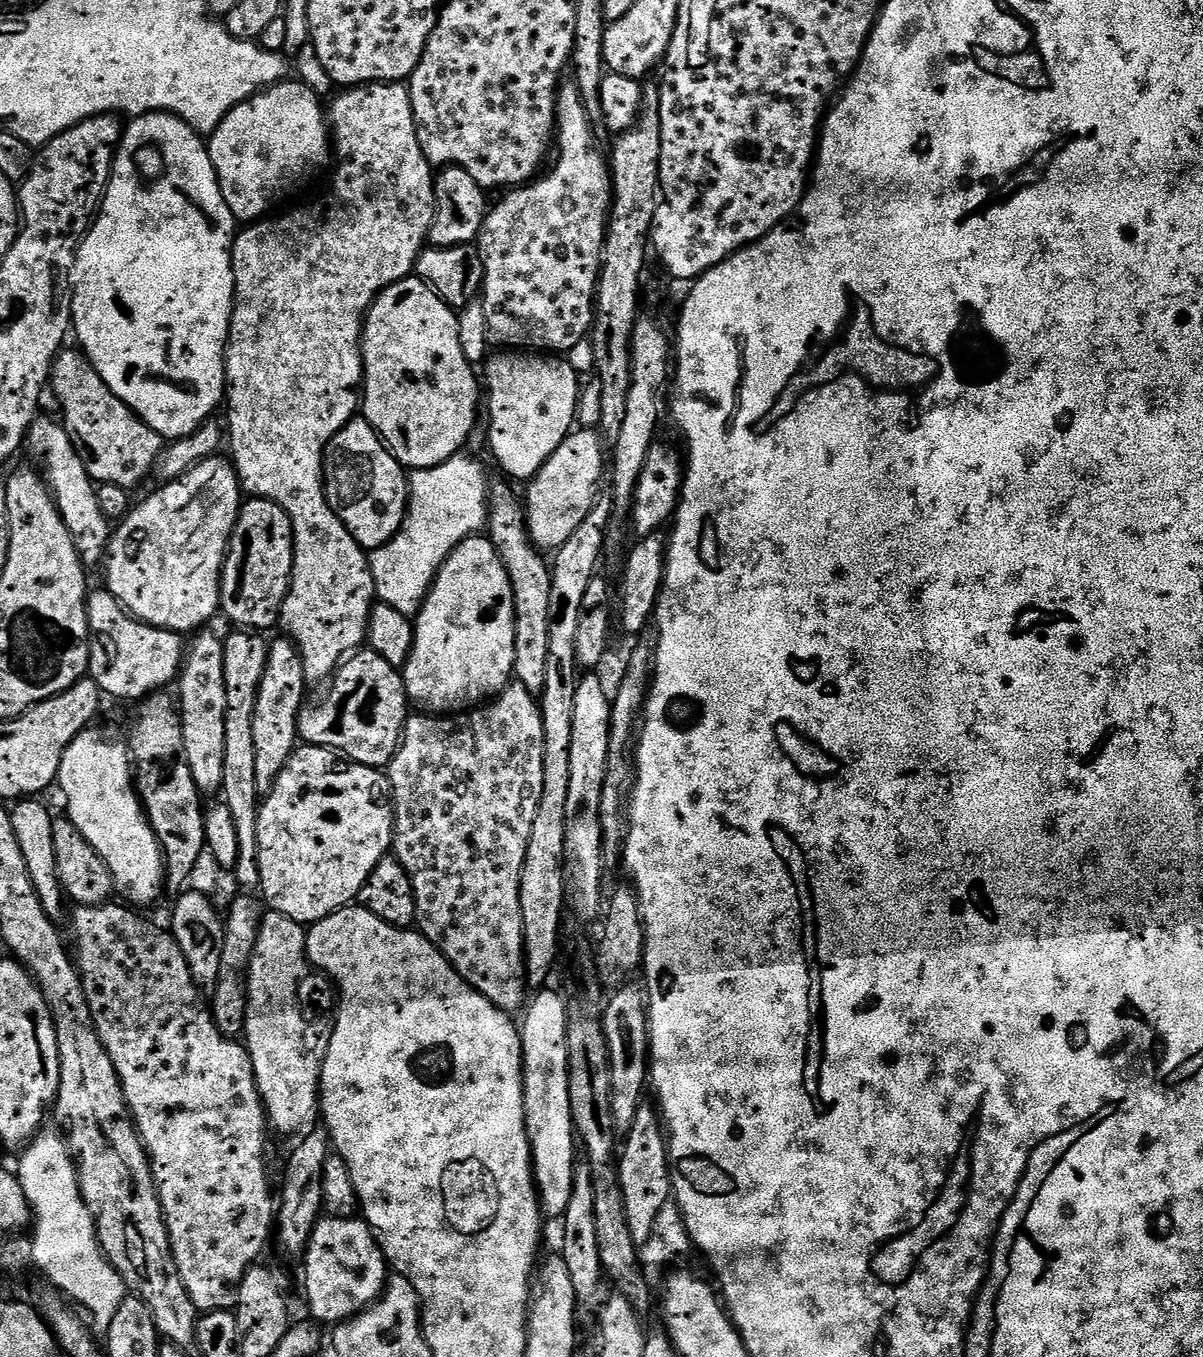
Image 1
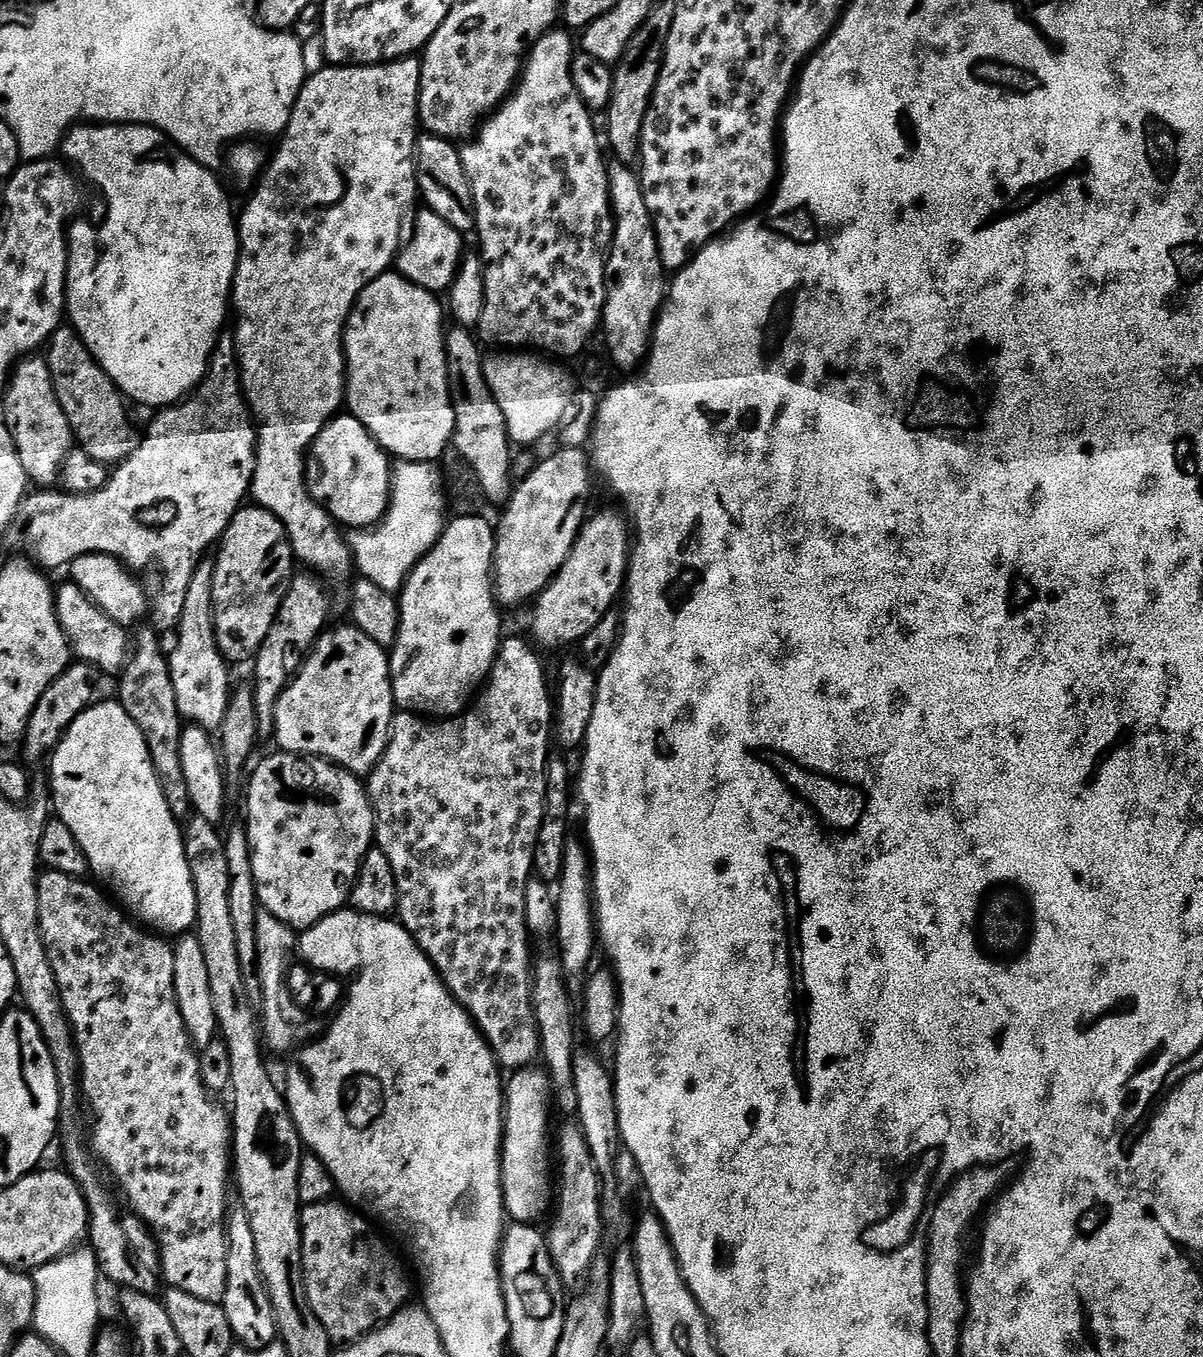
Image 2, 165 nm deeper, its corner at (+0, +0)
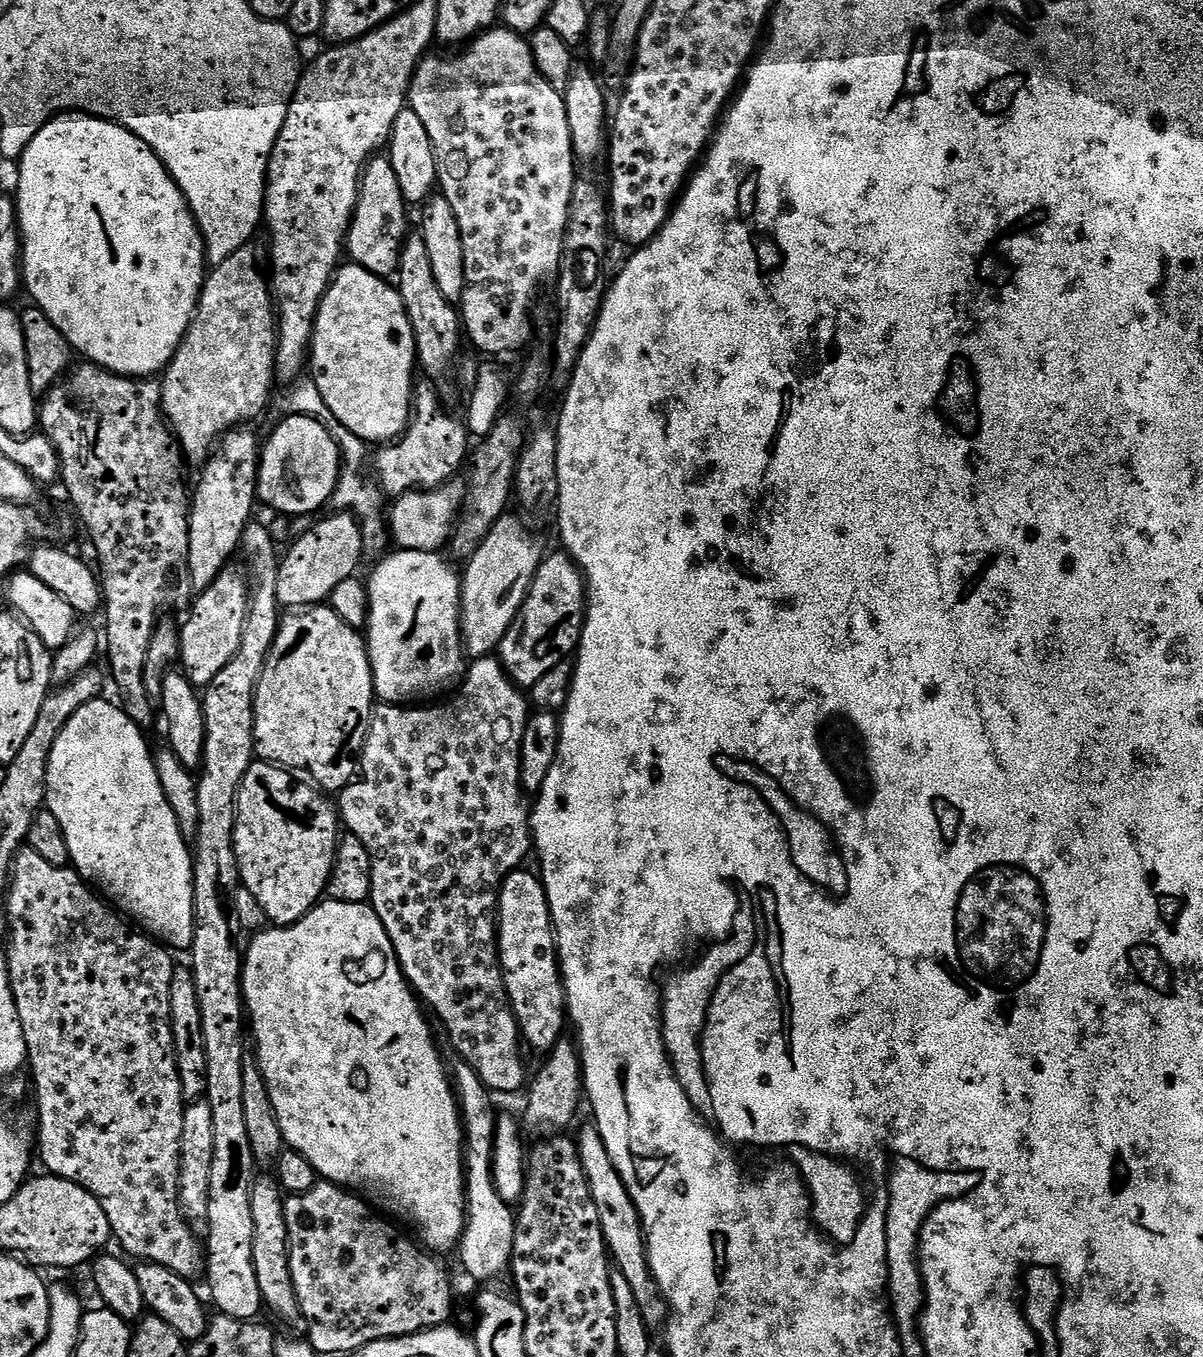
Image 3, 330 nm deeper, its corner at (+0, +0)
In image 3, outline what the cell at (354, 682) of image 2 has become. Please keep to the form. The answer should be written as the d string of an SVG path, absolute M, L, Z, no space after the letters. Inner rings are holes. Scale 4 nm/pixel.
M331 606L289 611L280 621L280 629L266 658L266 666L256 681L255 755L261 761L279 764L281 768L305 768L313 776L311 779L317 785L321 784L319 787L325 793L339 793L357 775L358 761L368 740L377 703L365 637L357 629L346 626L346 622L334 614Z

